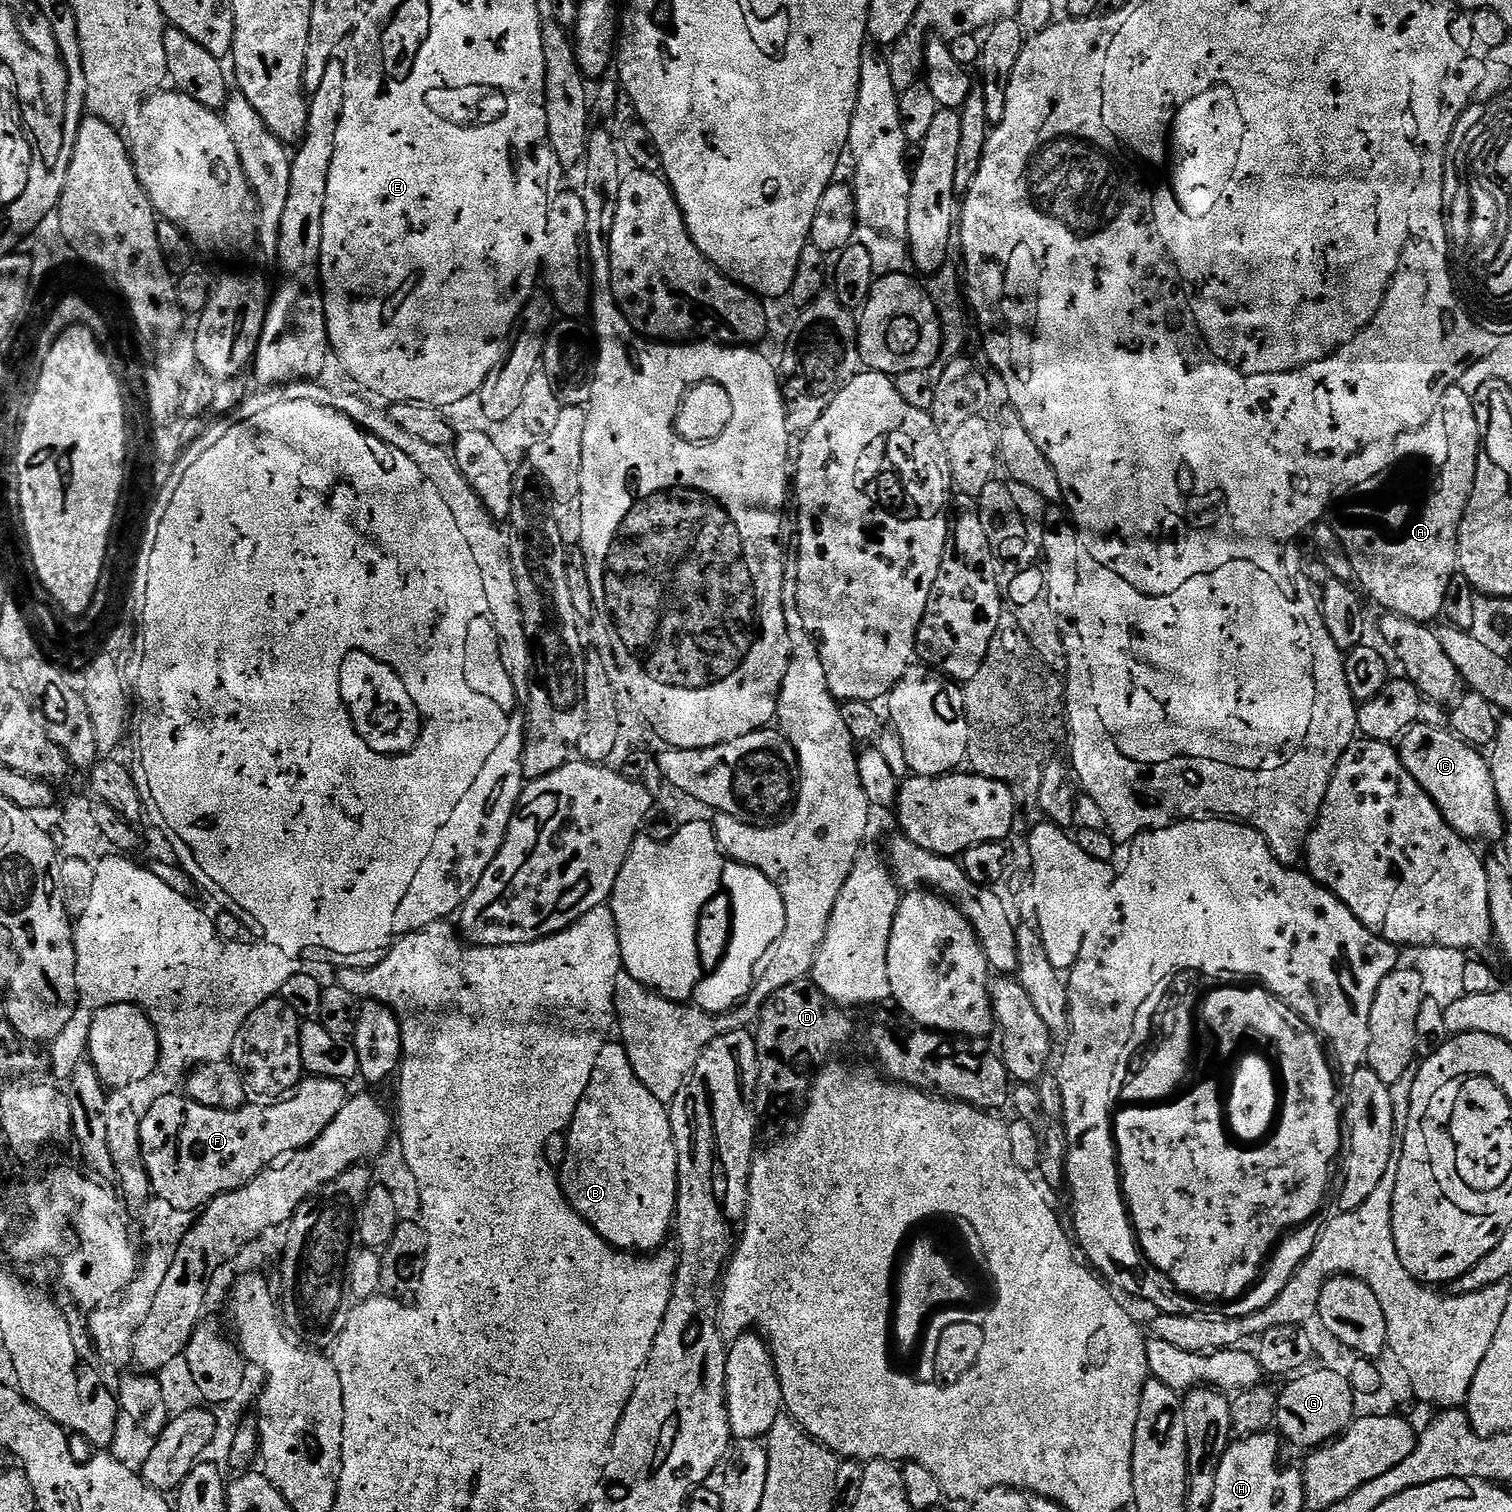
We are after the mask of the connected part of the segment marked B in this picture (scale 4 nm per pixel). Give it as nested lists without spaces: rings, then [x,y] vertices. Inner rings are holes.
[[[609,1042],[602,1054],[598,1054],[590,1086],[586,1086],[586,1094],[582,1094],[582,1102],[578,1102],[578,1110],[566,1133],[568,1149],[558,1175],[560,1189],[572,1209],[613,1248],[635,1250],[640,1254],[655,1253],[663,1245],[660,1243],[670,1236],[676,1214],[676,1143],[669,1109],[654,1098],[638,1074],[634,1074],[623,1043]]]

